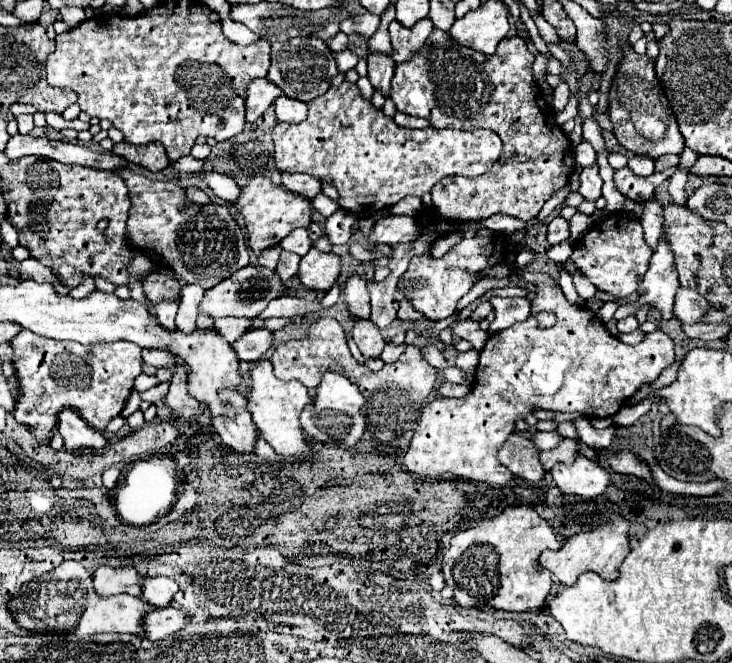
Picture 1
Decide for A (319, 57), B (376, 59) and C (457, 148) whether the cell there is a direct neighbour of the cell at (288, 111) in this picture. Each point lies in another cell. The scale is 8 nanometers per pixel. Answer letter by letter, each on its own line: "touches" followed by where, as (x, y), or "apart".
A: touches (294, 98)
B: apart
C: touches (299, 121)

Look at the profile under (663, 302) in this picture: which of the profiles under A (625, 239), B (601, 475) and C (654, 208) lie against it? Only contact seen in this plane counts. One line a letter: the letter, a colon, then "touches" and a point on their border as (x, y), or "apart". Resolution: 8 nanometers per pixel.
A: touches (645, 273)
B: apart
C: touches (659, 239)

